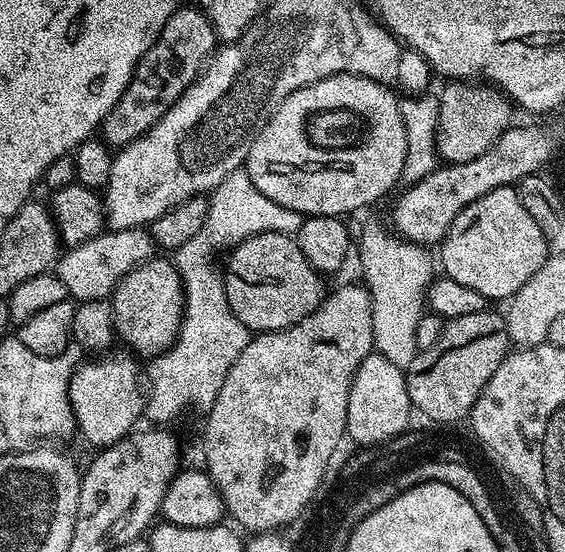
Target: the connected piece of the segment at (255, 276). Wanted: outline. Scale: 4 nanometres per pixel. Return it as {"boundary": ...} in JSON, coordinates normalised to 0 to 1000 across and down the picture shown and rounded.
{"boundary":[[[462,420],[405,451],[396,484],[404,554],[444,603],[513,594],[570,553],[572,502],[538,467],[526,433],[503,420]]]}

